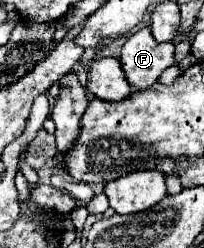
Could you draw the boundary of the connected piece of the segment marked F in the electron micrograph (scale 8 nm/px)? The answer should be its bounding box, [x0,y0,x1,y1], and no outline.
[119,27,175,89]

